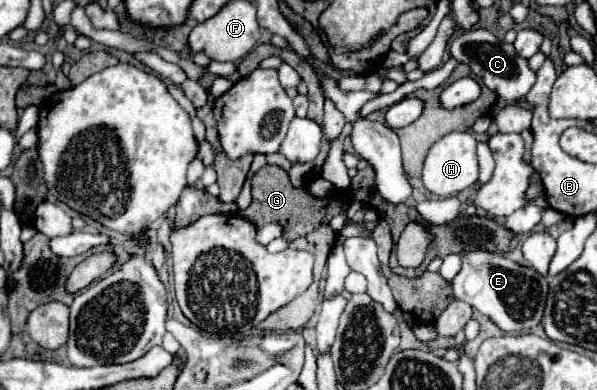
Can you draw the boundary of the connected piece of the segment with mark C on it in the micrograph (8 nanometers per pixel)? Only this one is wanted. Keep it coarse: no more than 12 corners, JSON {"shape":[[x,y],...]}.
{"shape":[[488,29],[454,33],[450,55],[500,99],[536,81],[510,43]]}

